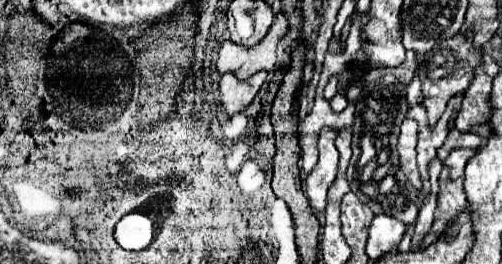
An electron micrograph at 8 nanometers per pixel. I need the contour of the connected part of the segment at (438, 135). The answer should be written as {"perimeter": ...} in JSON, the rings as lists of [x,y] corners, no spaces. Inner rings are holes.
{"perimeter":[[[455,95],[455,99],[451,99],[451,103],[447,105],[445,113],[441,115],[441,119],[437,121],[435,127],[425,127],[421,125],[419,129],[419,141],[417,141],[417,165],[419,165],[419,173],[421,173],[421,191],[415,199],[415,205],[419,209],[423,209],[425,205],[425,199],[429,195],[429,163],[433,159],[437,159],[437,153],[435,149],[439,145],[443,145],[447,133],[449,133],[449,121],[453,117],[453,113],[457,111],[457,107],[461,107],[461,101],[463,101],[463,95]]]}

